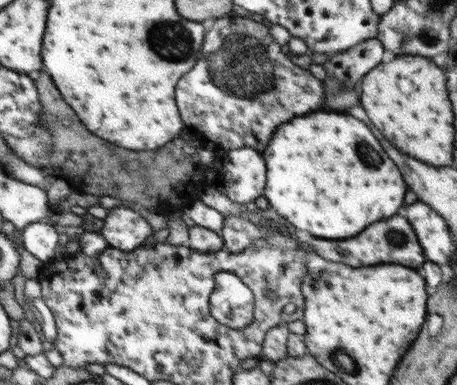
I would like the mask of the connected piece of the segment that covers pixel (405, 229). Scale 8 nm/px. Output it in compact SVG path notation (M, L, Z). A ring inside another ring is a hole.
M391 216L391 220L381 220L379 224L371 224L371 228L367 228L367 232L361 232L359 236L347 238L347 240L319 240L313 238L305 232L299 230L289 230L293 236L297 236L299 240L303 240L307 246L313 248L315 254L323 256L325 260L331 262L343 262L343 264L351 264L351 268L357 266L371 266L371 264L403 264L407 268L423 268L423 264L427 264L426 252L419 244L420 240L415 240L414 227L410 220L401 218L401 216ZM393 234L401 234L401 240L393 240Z

